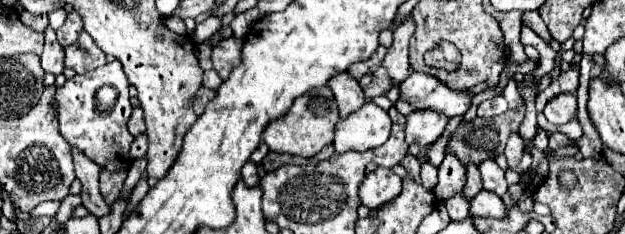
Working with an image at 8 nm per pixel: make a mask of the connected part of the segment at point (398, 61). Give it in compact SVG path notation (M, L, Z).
M411 18L403 20L403 24L393 32L393 44L385 54L383 66L391 78L393 86L399 86L411 72L409 60L407 60L407 50L409 50L409 38L413 34L413 22Z

